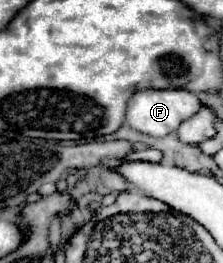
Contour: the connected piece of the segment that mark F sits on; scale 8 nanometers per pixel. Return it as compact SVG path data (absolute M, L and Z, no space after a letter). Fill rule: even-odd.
M143 89L135 91L135 95L131 95L131 99L127 101L125 121L139 133L147 133L151 137L165 137L173 133L181 125L181 121L197 113L199 107L201 101L197 99L195 93L187 89Z

